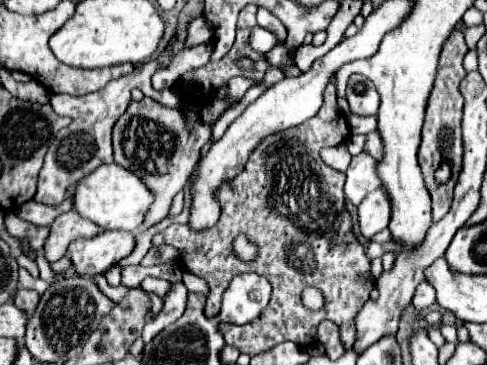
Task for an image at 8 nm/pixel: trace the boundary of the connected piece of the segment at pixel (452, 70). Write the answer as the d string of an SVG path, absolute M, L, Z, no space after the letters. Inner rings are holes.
M454 30L450 34L450 38L444 44L444 50L440 54L440 64L438 64L438 76L434 82L434 90L430 94L428 100L428 108L426 108L426 120L424 120L424 128L422 128L422 144L418 150L418 164L422 168L424 174L424 182L426 188L432 196L432 216L434 222L438 222L440 218L444 218L444 214L450 210L452 200L454 200L454 186L458 180L458 170L462 168L462 130L460 130L460 118L462 118L464 98L460 94L460 82L466 76L464 68L462 68L462 60L466 56L468 48L464 44L464 34L460 30ZM444 156L454 160L454 170L452 170L452 182L438 186L434 180L434 172L440 166L440 162L444 160Z

